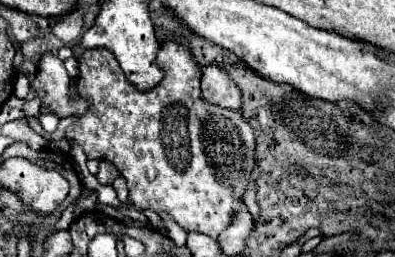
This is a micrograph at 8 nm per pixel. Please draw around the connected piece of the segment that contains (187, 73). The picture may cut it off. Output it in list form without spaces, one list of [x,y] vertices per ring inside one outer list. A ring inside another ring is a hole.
[[[164,43],[164,45],[158,49],[158,59],[156,59],[156,61],[158,61],[158,65],[160,65],[162,71],[164,71],[164,79],[162,79],[160,85],[156,85],[154,89],[150,89],[150,91],[146,91],[146,93],[140,93],[140,91],[136,91],[136,89],[126,81],[124,71],[120,69],[120,65],[118,65],[116,57],[112,55],[112,51],[108,51],[108,49],[82,51],[82,53],[78,55],[80,73],[78,73],[76,89],[80,91],[80,95],[84,95],[86,99],[92,101],[92,107],[86,111],[84,117],[76,119],[76,121],[66,129],[66,139],[76,141],[76,143],[84,149],[84,153],[86,153],[88,159],[104,159],[104,161],[110,161],[110,163],[120,171],[120,175],[128,181],[128,191],[130,191],[128,199],[130,199],[130,203],[132,203],[136,209],[152,209],[152,211],[156,211],[156,213],[158,213],[158,211],[168,211],[184,231],[198,231],[198,233],[204,233],[204,235],[216,239],[218,233],[222,233],[222,231],[230,225],[232,217],[234,217],[236,211],[240,209],[240,205],[242,205],[242,195],[244,195],[244,191],[246,191],[248,179],[254,175],[254,167],[256,167],[256,159],[254,159],[254,149],[256,149],[256,147],[254,147],[254,145],[256,145],[256,143],[254,143],[254,131],[252,131],[252,127],[248,125],[248,121],[240,115],[240,111],[230,111],[230,109],[222,109],[222,107],[216,107],[216,105],[208,105],[206,101],[200,99],[200,75],[202,75],[202,71],[200,71],[198,63],[192,59],[190,51],[188,51],[184,45],[180,45],[180,43]]]

